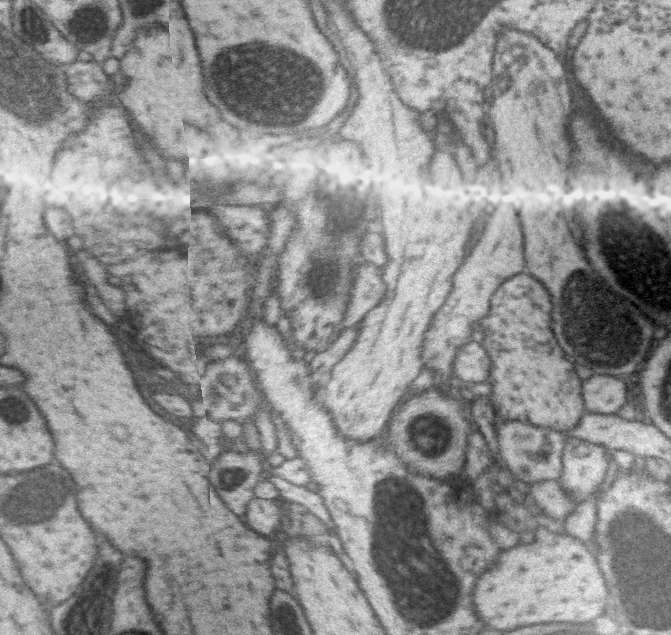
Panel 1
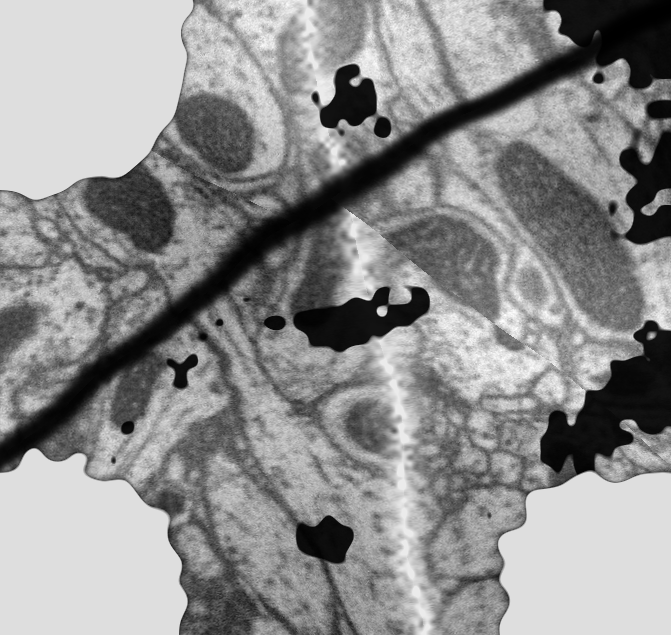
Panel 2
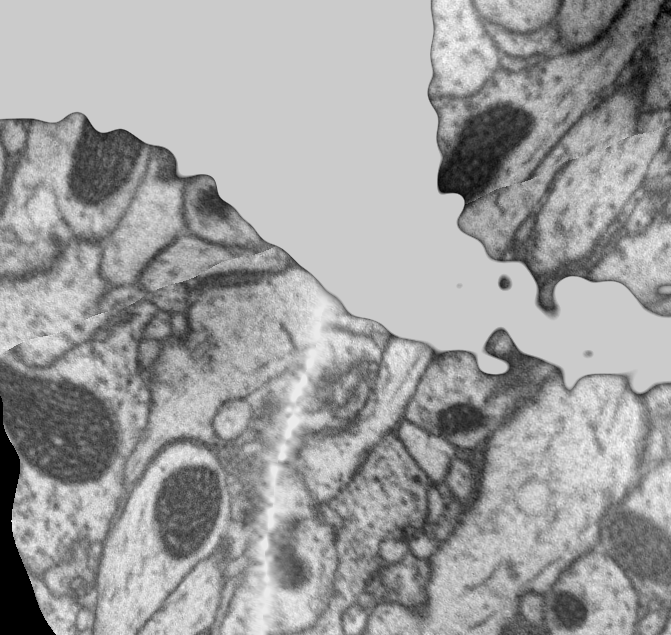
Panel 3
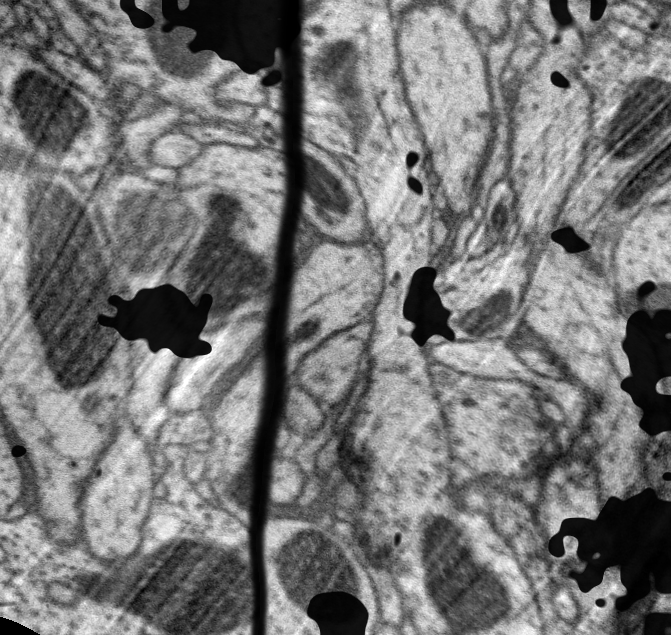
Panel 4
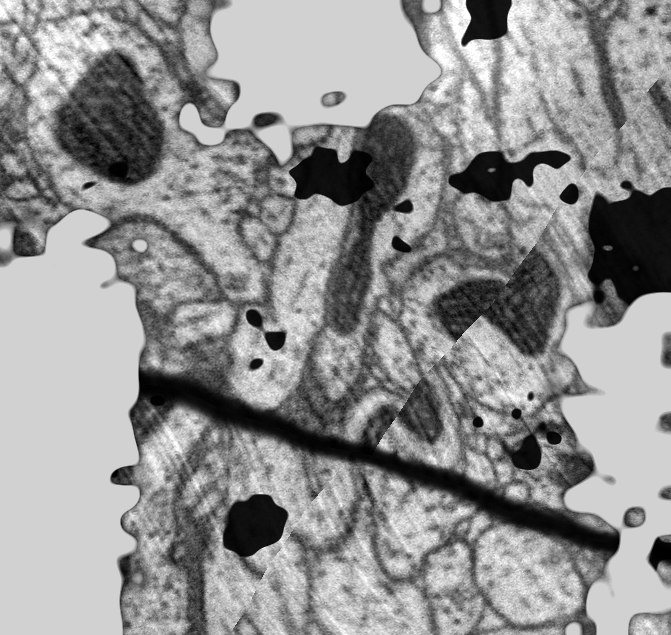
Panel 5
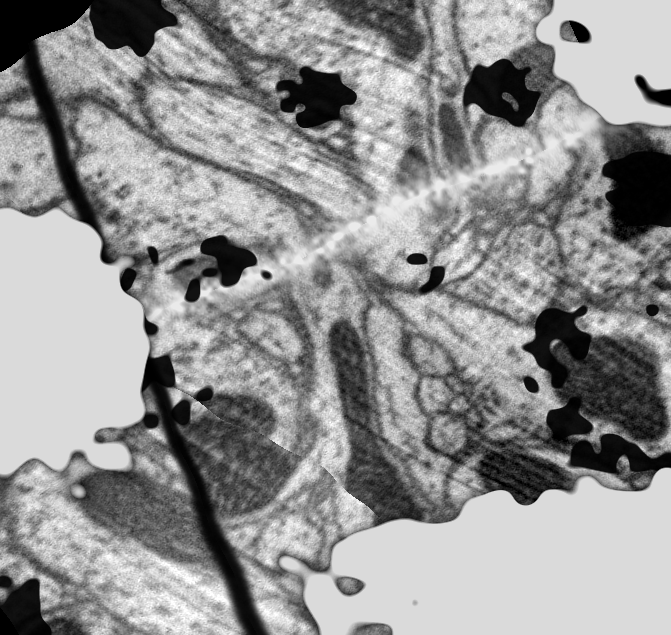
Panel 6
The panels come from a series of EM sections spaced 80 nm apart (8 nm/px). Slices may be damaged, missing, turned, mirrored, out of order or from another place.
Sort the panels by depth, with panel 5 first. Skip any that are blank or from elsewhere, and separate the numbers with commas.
5, 6, 2, 4, 3, 1

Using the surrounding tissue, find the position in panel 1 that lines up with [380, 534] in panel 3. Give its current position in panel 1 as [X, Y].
[135, 295]

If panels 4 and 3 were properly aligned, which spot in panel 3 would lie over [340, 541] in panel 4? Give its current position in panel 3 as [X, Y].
[227, 490]

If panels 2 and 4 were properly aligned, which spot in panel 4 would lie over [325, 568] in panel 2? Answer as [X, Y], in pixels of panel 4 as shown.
[401, 82]

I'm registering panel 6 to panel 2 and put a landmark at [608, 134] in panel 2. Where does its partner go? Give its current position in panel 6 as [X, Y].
[181, 623]

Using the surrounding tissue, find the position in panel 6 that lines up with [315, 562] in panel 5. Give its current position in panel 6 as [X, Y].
[157, 80]

